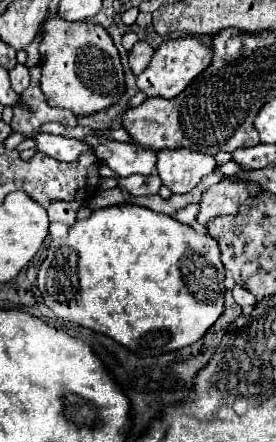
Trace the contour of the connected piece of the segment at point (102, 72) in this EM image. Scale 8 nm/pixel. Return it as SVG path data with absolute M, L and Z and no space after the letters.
M48 17L42 25L42 39L38 45L40 65L42 65L42 91L46 101L52 107L70 109L74 115L92 115L116 103L124 95L124 71L120 65L120 55L106 33L106 29L98 23L70 23L62 17Z

